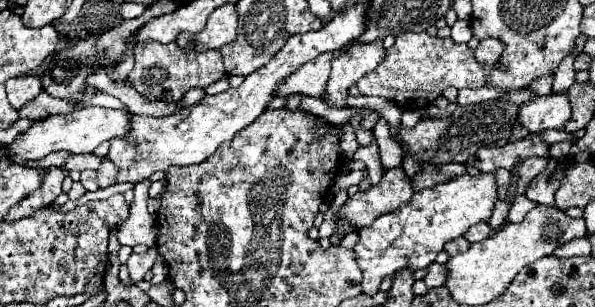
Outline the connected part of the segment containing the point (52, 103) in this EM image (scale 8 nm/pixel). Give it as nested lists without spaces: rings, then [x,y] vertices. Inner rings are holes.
[[[87,86],[77,100],[61,100],[61,98],[53,98],[53,96],[45,94],[45,92],[41,92],[31,102],[27,102],[23,108],[19,108],[19,118],[43,120],[43,118],[53,116],[53,114],[71,114],[71,112],[83,108],[85,102],[89,98],[93,98],[97,92],[99,92],[97,88]]]

